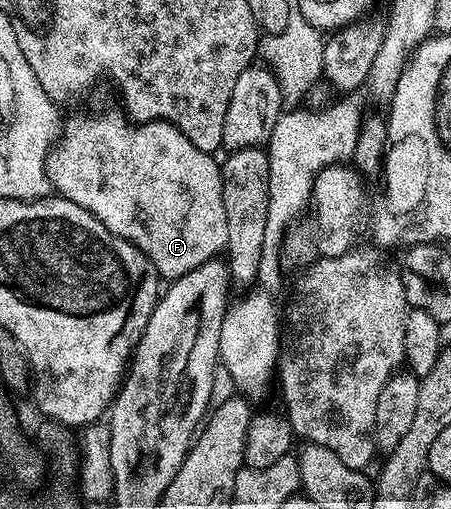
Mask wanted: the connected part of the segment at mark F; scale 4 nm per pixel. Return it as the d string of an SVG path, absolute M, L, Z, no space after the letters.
M117 112L72 116L69 120L67 117L55 145L48 151L46 174L59 195L94 214L110 234L142 250L161 277L171 282L208 260L217 259L228 247L220 164L213 153L198 150L174 125L164 120L129 122Z

